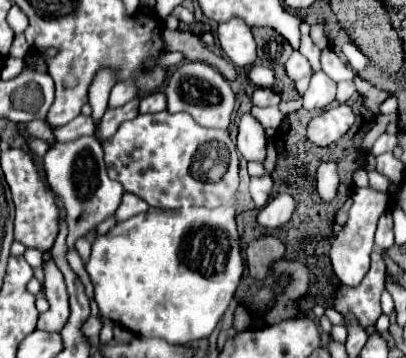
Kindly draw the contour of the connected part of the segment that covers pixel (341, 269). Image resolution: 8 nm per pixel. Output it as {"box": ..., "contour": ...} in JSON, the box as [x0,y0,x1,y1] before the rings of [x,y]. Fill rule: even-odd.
{"box":[331,188,389,288],"contour":[[[357,188],[357,192],[353,194],[353,206],[349,210],[349,222],[341,228],[341,232],[335,236],[333,246],[331,246],[331,264],[333,264],[333,270],[335,270],[337,278],[341,280],[341,284],[355,288],[355,286],[359,286],[363,276],[367,274],[369,254],[375,248],[373,236],[375,236],[377,220],[383,212],[387,212],[387,208],[389,208],[389,194],[377,192],[373,188]]]}

